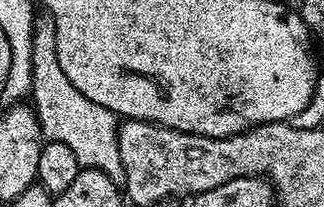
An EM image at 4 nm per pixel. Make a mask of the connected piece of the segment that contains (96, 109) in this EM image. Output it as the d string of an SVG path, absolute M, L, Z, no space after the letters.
M39 20L35 24L31 85L32 98L34 97L32 103L38 115L43 138L71 147L81 168L98 168L119 185L125 184L127 172L124 171L123 160L120 157L117 114L81 95L72 85L60 67L53 22L45 20Z

